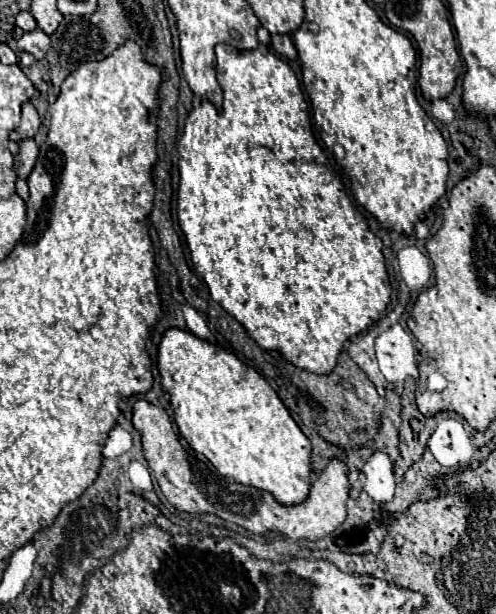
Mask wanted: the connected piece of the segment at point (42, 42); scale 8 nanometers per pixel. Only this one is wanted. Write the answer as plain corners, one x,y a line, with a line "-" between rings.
41,29
33,31
33,33
25,33
19,41
17,41
17,51
19,53
31,53
35,59
43,59
49,51
49,37
45,33
41,33

